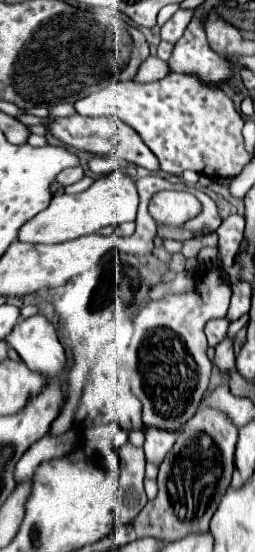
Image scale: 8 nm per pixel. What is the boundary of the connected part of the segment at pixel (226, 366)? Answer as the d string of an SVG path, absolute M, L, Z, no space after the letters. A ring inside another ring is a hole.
M228 337L220 345L216 345L214 365L220 369L220 373L224 373L228 377L236 371L236 355L234 355L234 349L232 349L232 343Z

